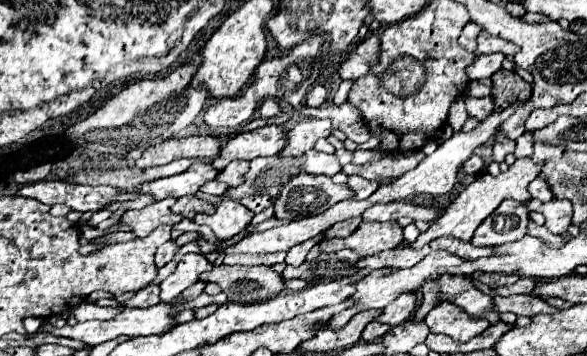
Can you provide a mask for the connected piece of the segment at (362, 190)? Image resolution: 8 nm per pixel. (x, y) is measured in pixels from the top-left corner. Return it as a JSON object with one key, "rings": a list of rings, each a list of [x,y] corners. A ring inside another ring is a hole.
{"rings":[[[350,176],[348,178],[348,186],[356,192],[354,198],[358,198],[358,200],[366,200],[368,196],[372,196],[378,190],[376,182],[370,182],[370,180],[362,178],[362,176]]]}

